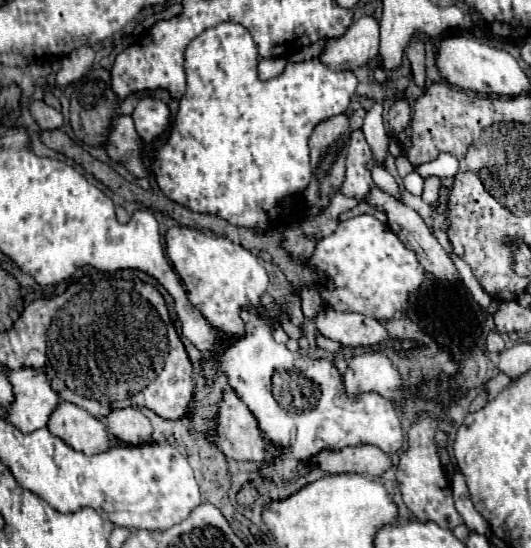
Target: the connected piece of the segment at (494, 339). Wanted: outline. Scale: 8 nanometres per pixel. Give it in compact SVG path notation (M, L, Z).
M490 332L486 336L486 350L490 354L500 354L504 350L504 340L502 340L502 336L498 332Z

